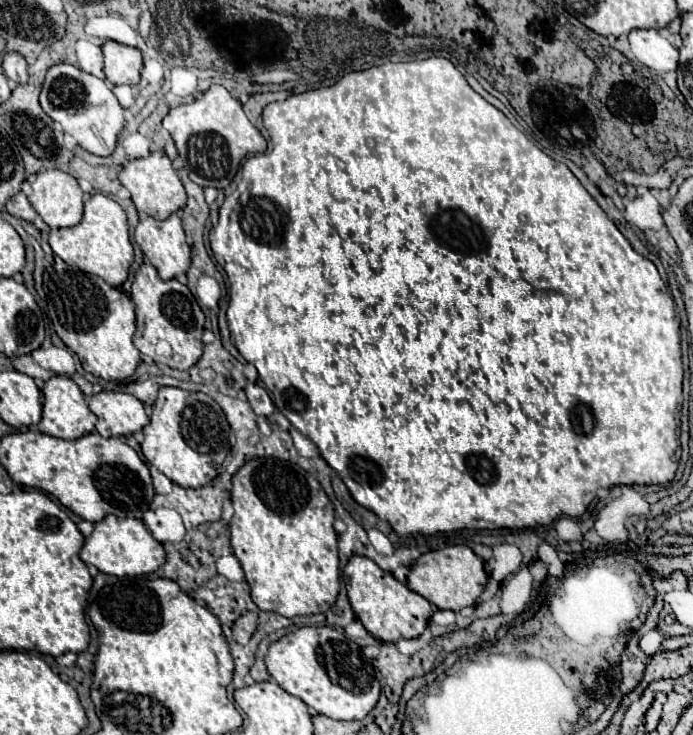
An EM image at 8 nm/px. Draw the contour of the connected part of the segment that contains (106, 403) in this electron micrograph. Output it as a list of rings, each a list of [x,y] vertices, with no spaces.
[[[99,391],[89,399],[89,409],[97,415],[97,431],[103,437],[127,437],[149,423],[143,403],[129,393]]]

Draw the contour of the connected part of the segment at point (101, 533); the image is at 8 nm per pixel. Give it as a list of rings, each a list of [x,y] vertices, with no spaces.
[[[107,515],[101,523],[95,523],[95,531],[87,537],[79,555],[87,565],[95,565],[99,571],[117,577],[153,573],[165,563],[163,545],[153,539],[141,519],[117,519],[115,515]]]

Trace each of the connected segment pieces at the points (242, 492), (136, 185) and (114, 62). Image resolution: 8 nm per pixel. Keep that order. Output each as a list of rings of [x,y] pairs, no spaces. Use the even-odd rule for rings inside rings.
[[[253,459],[233,477],[231,501],[235,513],[229,523],[231,549],[239,559],[245,579],[251,587],[251,597],[261,611],[273,611],[283,617],[325,613],[333,607],[339,595],[339,551],[337,533],[333,529],[333,505],[319,481],[295,463],[281,459]]]
[[[155,151],[149,157],[129,161],[121,169],[119,181],[129,189],[137,211],[141,211],[141,213],[145,213],[145,215],[149,215],[153,219],[167,219],[171,213],[179,211],[187,203],[187,195],[185,195],[183,183],[177,177],[177,173],[173,171],[171,159],[163,151]]]
[[[105,41],[101,49],[105,55],[103,73],[109,83],[113,85],[137,85],[139,83],[139,71],[143,67],[143,57],[139,49],[127,47],[115,41]]]

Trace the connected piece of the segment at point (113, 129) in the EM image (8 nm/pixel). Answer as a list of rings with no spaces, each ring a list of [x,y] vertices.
[[[53,65],[47,71],[47,79],[41,91],[41,107],[43,111],[57,123],[61,123],[63,131],[69,133],[85,151],[93,155],[111,155],[115,151],[117,137],[125,125],[123,107],[119,105],[113,91],[105,81],[73,67],[73,65]]]

